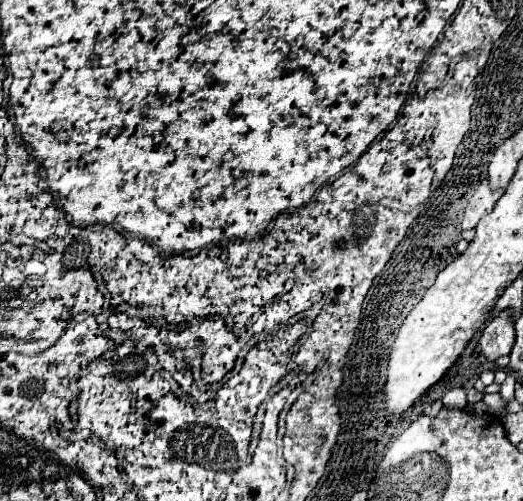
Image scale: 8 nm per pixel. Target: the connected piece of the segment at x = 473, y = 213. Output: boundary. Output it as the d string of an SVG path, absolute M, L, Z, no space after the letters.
M488 180L480 182L478 190L474 192L474 196L470 198L468 206L466 206L466 212L464 212L464 220L462 220L462 230L468 230L468 228L476 228L478 220L482 216L486 216L488 212L492 212L496 200L504 194L504 188L490 188L488 186Z

